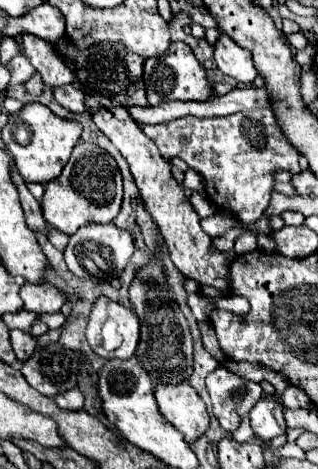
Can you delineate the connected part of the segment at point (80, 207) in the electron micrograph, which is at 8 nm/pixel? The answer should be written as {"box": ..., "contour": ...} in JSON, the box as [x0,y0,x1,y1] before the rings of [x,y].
{"box":[41,142,123,236],"contour":[[[79,142],[73,148],[73,154],[71,154],[69,162],[65,164],[61,176],[51,180],[45,186],[41,208],[43,208],[45,220],[51,228],[71,236],[83,224],[111,222],[119,214],[121,198],[123,198],[121,172],[117,168],[115,160],[107,152],[103,152],[99,146],[89,144],[89,142]]]}

